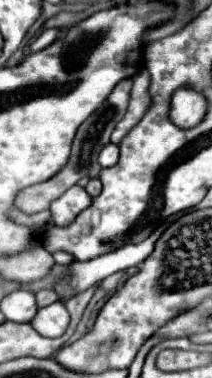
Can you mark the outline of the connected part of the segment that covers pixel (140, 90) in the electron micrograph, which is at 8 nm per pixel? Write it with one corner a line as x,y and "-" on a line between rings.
142,68
134,78
134,88
132,88
132,98
130,98
130,106
126,116
122,118
120,124
116,124
110,142
112,144
120,144
120,140
136,126
136,122
142,120
142,116
146,114
148,106
150,106
150,94
148,94
148,86
150,86
150,76
148,70

